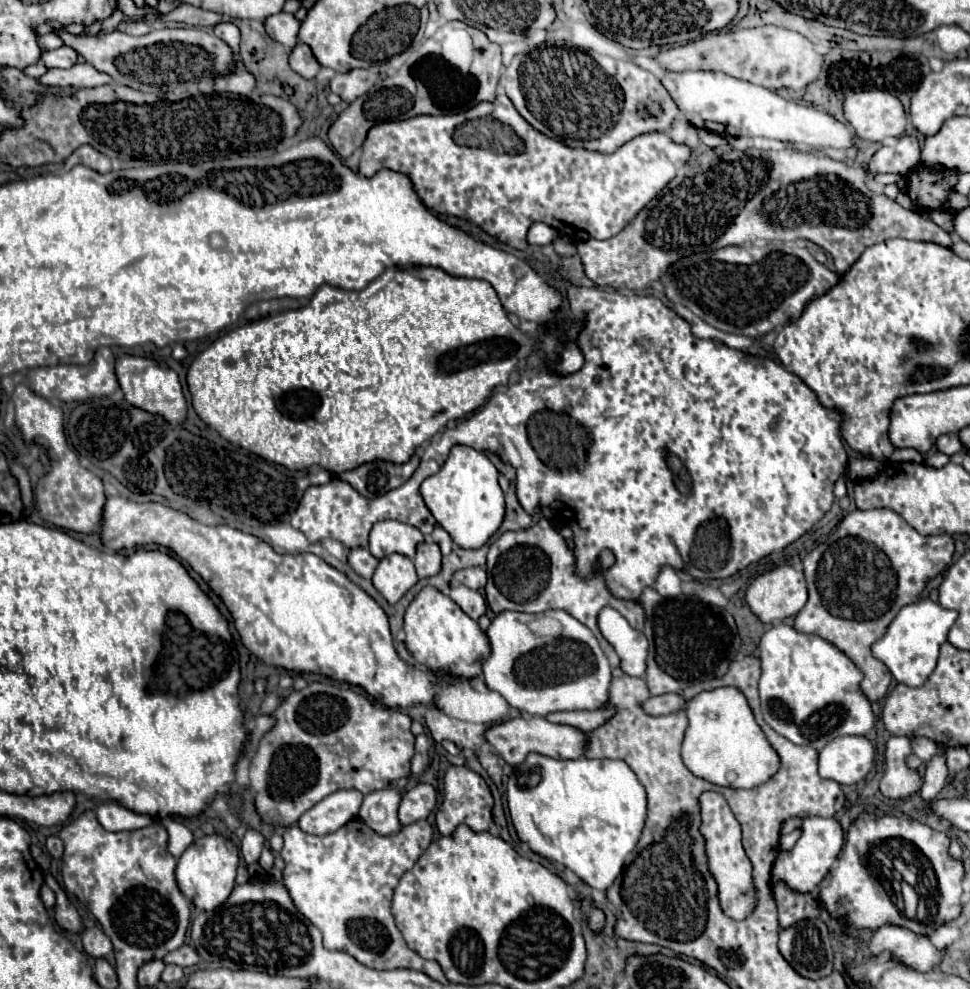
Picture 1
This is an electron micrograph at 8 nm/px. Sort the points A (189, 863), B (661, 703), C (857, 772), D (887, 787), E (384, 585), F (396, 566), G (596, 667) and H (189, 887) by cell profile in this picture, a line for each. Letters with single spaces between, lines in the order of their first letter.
A H
B
C
D
E F
G

